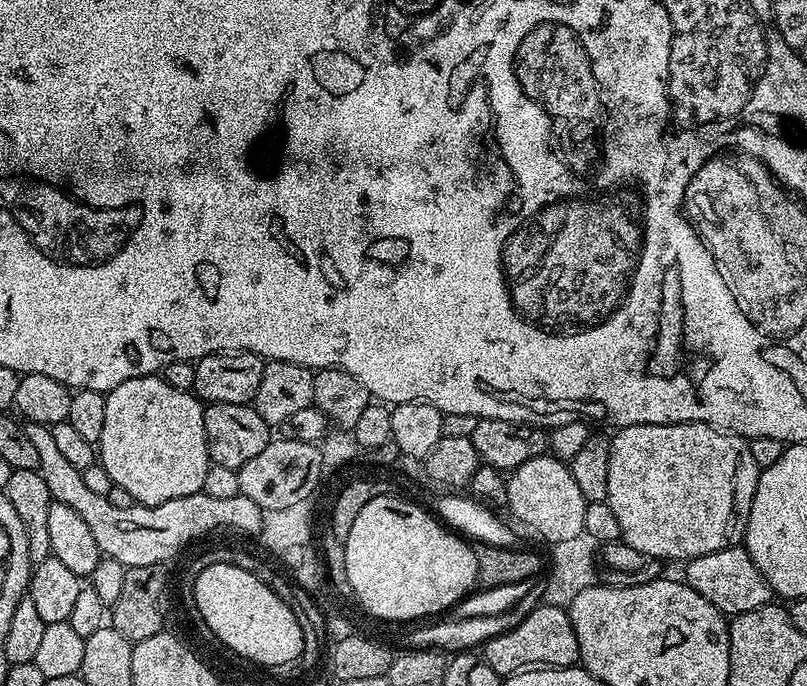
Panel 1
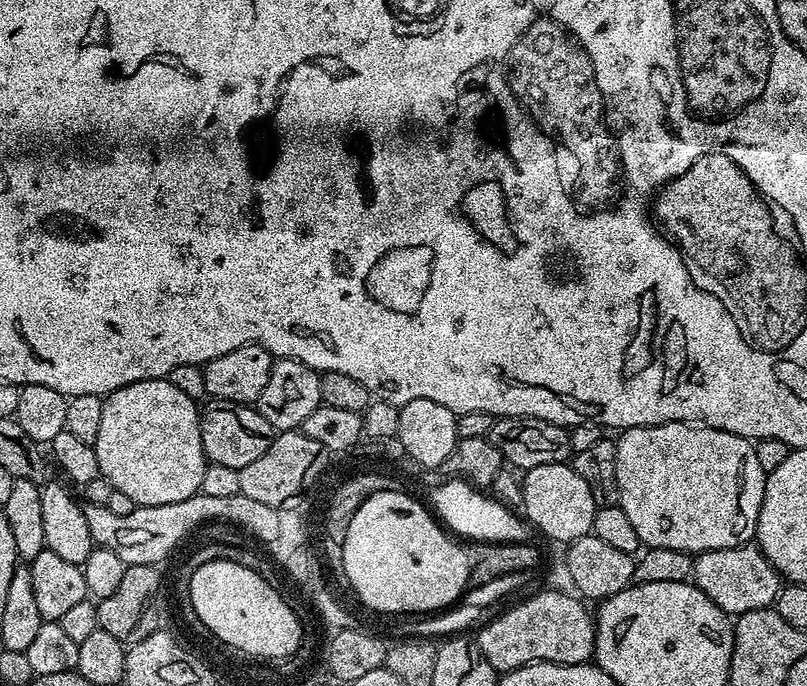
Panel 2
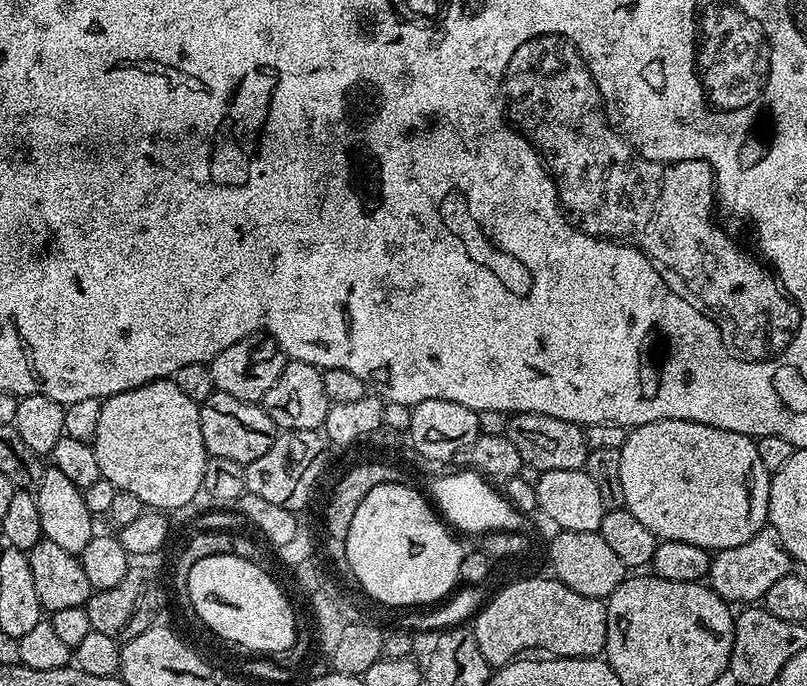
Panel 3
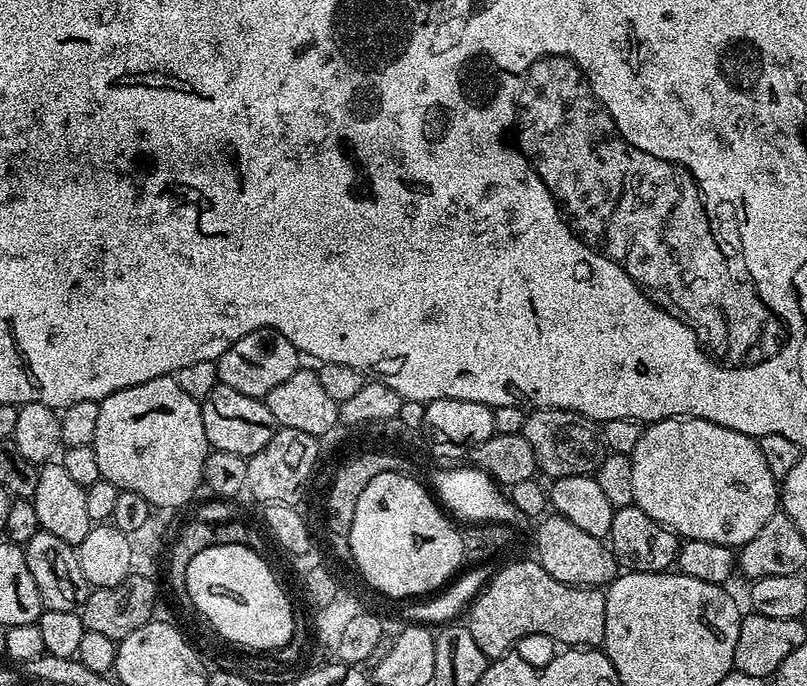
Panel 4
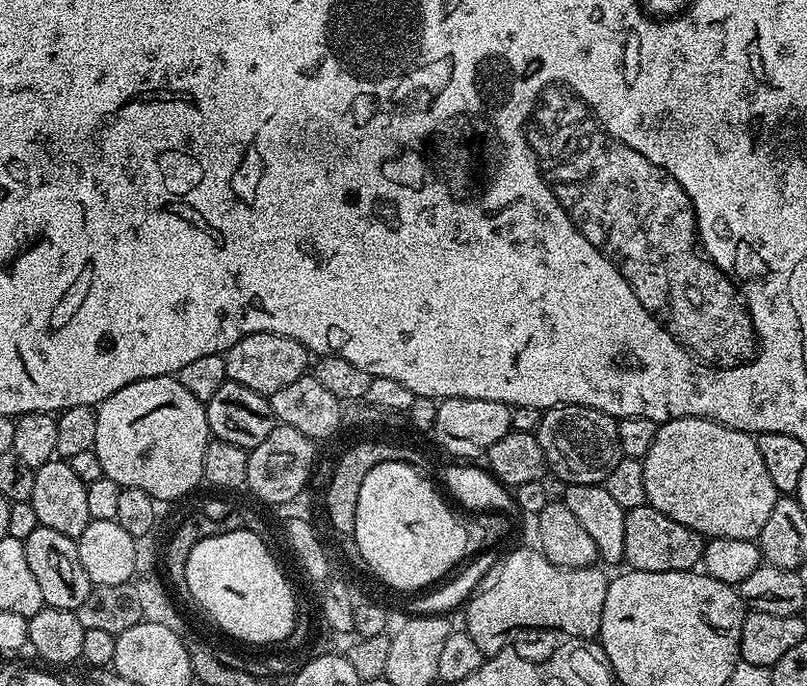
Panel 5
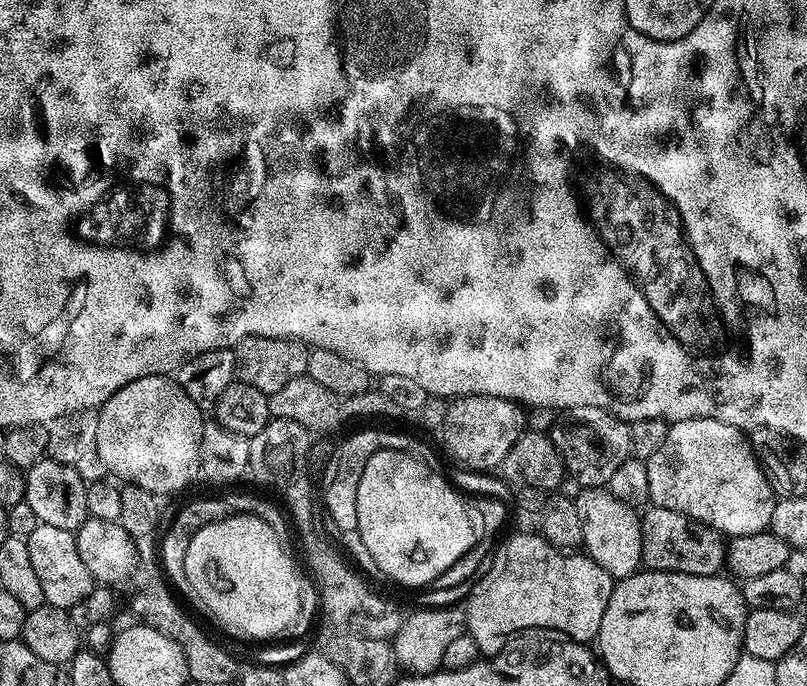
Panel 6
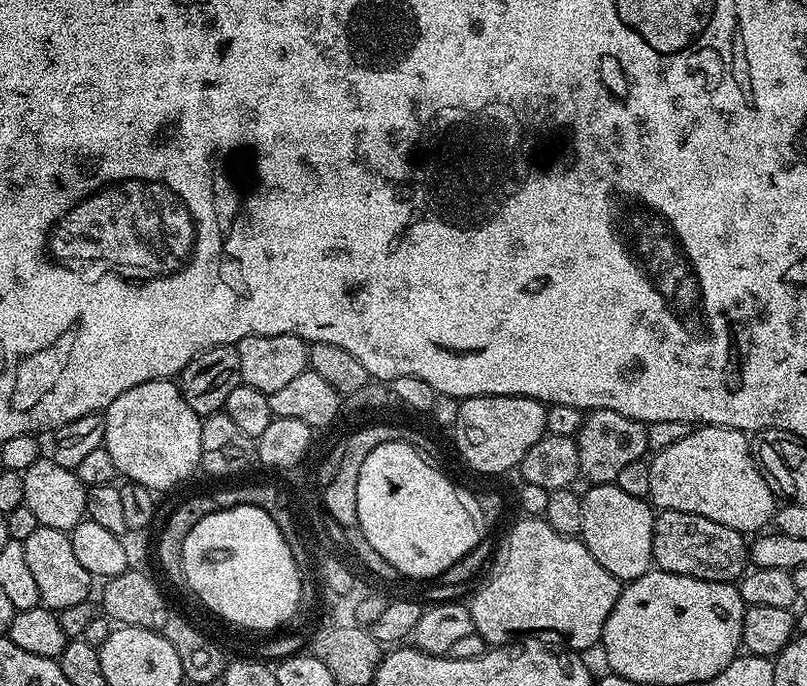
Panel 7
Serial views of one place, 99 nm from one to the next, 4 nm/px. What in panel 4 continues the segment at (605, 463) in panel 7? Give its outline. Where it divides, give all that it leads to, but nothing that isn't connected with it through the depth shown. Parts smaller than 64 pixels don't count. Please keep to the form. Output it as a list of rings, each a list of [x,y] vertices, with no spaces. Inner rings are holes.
[[[534,408],[524,417],[523,436],[526,442],[530,442],[534,450],[537,469],[545,472],[548,478],[557,476],[590,476],[600,468],[600,461],[606,455],[606,449],[602,443],[601,433],[597,425],[589,420],[587,416],[579,416],[577,412],[562,410],[561,408]]]

